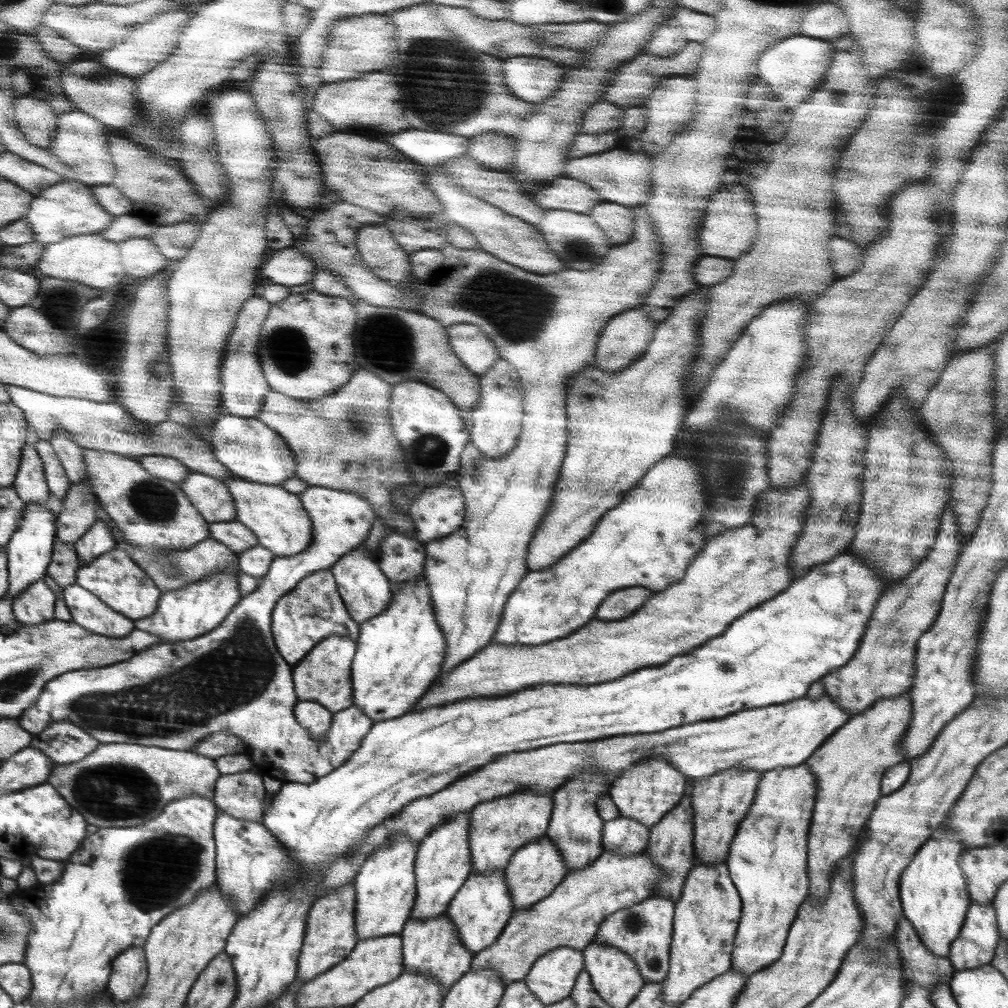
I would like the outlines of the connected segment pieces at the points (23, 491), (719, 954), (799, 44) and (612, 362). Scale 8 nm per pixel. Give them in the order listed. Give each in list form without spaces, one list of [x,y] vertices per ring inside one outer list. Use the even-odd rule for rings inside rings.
[[[29,443],[23,452],[23,465],[16,479],[16,489],[28,503],[54,504],[54,494],[48,482],[47,467],[36,444]]]
[[[725,863],[700,864],[692,868],[684,884],[683,895],[679,902],[675,902],[670,972],[662,981],[665,1003],[679,1007],[696,989],[731,969],[734,939],[741,916],[739,890]]]
[[[796,34],[778,41],[772,47],[760,54],[758,76],[762,78],[763,84],[771,86],[776,96],[788,108],[796,108],[806,101],[808,96],[816,90],[820,84],[832,56],[834,48],[828,44],[828,40],[808,35]]]
[[[644,305],[634,307],[608,321],[607,328],[604,328],[596,349],[595,365],[597,367],[611,373],[620,371],[620,369],[628,368],[628,365],[639,360],[640,356],[647,352],[648,345],[651,344],[655,330],[658,328],[658,324],[648,314],[647,309],[648,307]]]

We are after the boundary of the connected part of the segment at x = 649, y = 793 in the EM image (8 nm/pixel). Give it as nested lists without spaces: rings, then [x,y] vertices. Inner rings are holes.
[[[651,756],[631,767],[624,769],[623,774],[611,783],[608,796],[619,807],[620,816],[635,818],[649,827],[659,824],[683,800],[687,775],[676,770],[662,756]]]

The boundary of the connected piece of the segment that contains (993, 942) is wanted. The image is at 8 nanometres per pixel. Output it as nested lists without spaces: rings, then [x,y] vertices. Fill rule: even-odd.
[[[971,903],[962,932],[951,945],[949,959],[955,971],[991,964],[1000,940],[995,906]]]

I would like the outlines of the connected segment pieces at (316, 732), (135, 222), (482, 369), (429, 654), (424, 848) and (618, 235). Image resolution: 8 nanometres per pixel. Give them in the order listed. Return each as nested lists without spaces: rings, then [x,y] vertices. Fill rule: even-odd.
[[[299,701],[295,706],[295,717],[300,726],[305,727],[315,738],[322,740],[334,720],[334,712],[328,710],[323,703],[316,701]]]
[[[124,215],[115,217],[110,228],[102,231],[104,238],[112,240],[112,242],[121,243],[131,237],[140,236],[152,237],[156,231],[156,224],[140,218],[139,216]]]
[[[458,323],[447,327],[451,348],[464,366],[476,374],[484,374],[499,360],[499,349],[495,341],[479,326]]]
[[[418,578],[395,589],[388,608],[360,627],[354,664],[351,665],[354,704],[374,723],[411,712],[442,670],[447,639],[434,616],[428,584],[425,578]]]
[[[471,811],[456,813],[452,820],[444,821],[439,828],[428,833],[420,842],[415,860],[415,878],[418,880],[418,897],[411,910],[410,919],[438,917],[447,912],[456,893],[470,877],[474,869],[474,856],[471,854]]]
[[[605,200],[594,206],[589,215],[599,223],[613,245],[623,245],[635,236],[635,216],[620,203]]]

